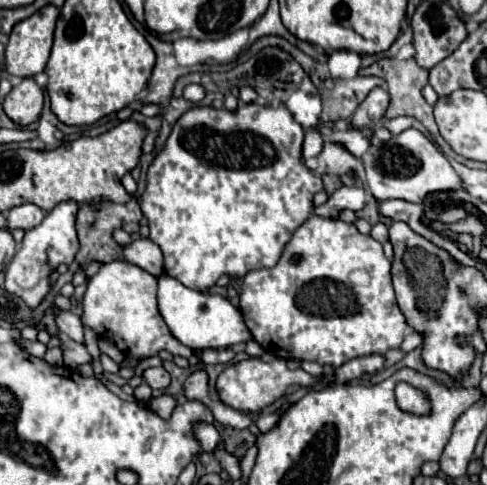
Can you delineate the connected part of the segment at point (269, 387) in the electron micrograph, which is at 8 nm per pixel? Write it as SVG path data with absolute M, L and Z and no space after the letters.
M251 357L251 359L225 367L215 387L217 387L217 395L223 405L243 411L243 413L259 413L267 405L281 399L289 385L313 385L313 383L315 383L315 377L305 373L303 369L297 369L297 371L287 369L285 359L273 359L271 363L265 363L257 357Z

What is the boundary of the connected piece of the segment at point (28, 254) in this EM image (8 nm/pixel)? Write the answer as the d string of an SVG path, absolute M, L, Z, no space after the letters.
M75 201L59 203L53 211L45 215L45 219L25 233L21 243L21 251L15 253L13 261L5 269L5 289L21 297L29 307L39 307L47 295L51 293L49 277L61 263L73 263L75 253L79 251L79 241L75 233L75 225L71 221L71 213L77 213L79 205Z

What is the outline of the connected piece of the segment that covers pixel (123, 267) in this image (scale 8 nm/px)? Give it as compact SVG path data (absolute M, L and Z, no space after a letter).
M113 261L101 265L101 269L89 279L85 297L83 297L83 315L81 321L85 327L91 327L101 339L109 339L115 343L119 351L127 357L151 357L159 355L159 351L169 351L173 355L181 355L189 359L193 351L183 347L165 325L159 309L157 309L157 279L143 271L137 265Z

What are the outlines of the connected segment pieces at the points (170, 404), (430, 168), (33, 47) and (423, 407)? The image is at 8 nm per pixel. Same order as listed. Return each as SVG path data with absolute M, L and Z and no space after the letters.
M163 395L163 397L151 399L151 401L149 401L149 407L151 407L159 417L169 419L169 417L171 417L171 411L173 411L173 407L175 407L175 399Z
M407 129L399 135L393 135L387 143L377 139L371 141L371 147L363 155L363 165L369 179L369 191L375 199L403 199L409 203L425 201L425 195L435 191L453 191L463 189L463 179L451 167L447 157L417 129Z
M47 5L47 7L39 9L37 13L33 13L29 19L19 21L13 27L13 33L9 35L9 43L5 49L5 59L7 59L5 69L9 75L17 75L17 77L25 79L25 77L35 77L37 73L41 73L45 69L49 51L51 51L51 43L53 43L53 31L55 31L57 17L59 17L59 9L55 5Z
M399 383L395 387L395 397L403 411L411 411L411 413L427 413L429 411L429 401L425 399L425 395L407 383Z

